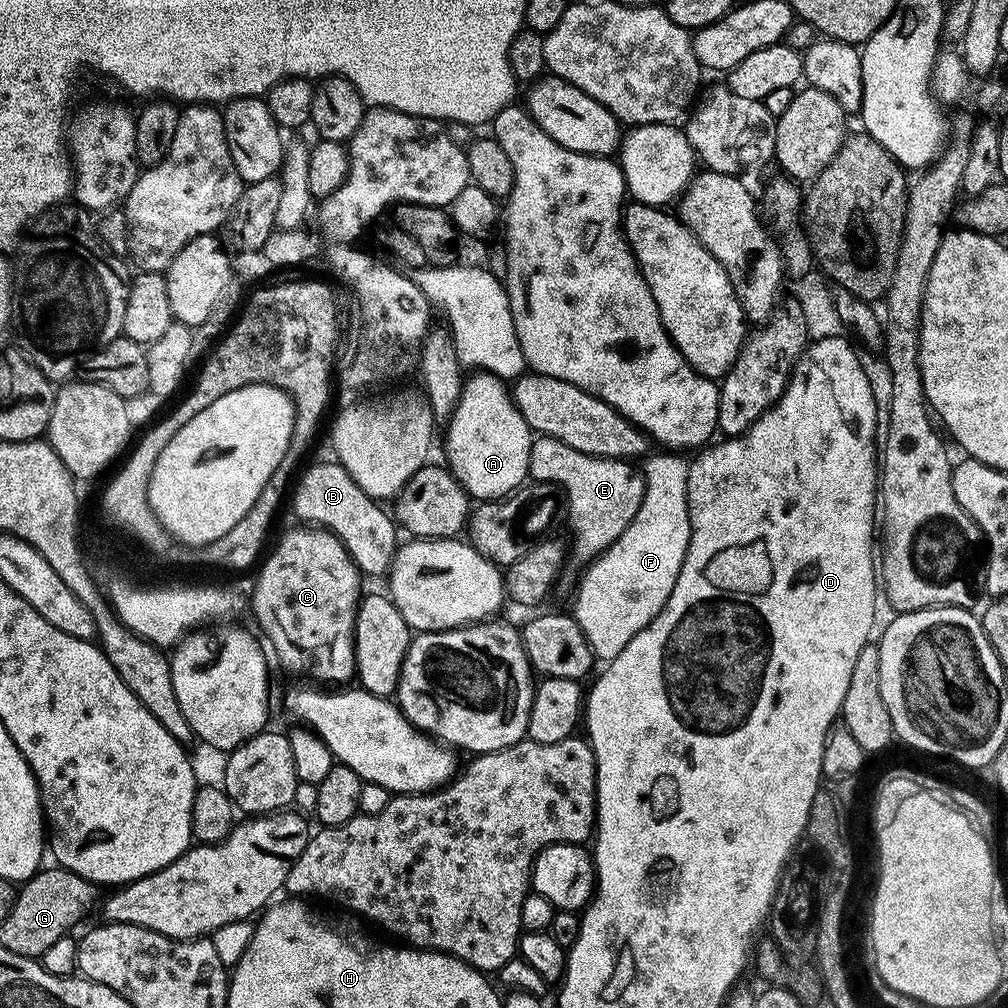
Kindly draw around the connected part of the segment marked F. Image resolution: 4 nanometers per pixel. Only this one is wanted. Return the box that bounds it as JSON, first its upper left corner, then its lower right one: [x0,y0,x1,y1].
[574,454,692,662]

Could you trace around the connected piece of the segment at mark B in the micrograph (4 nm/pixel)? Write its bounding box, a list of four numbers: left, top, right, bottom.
[291,462,397,577]

